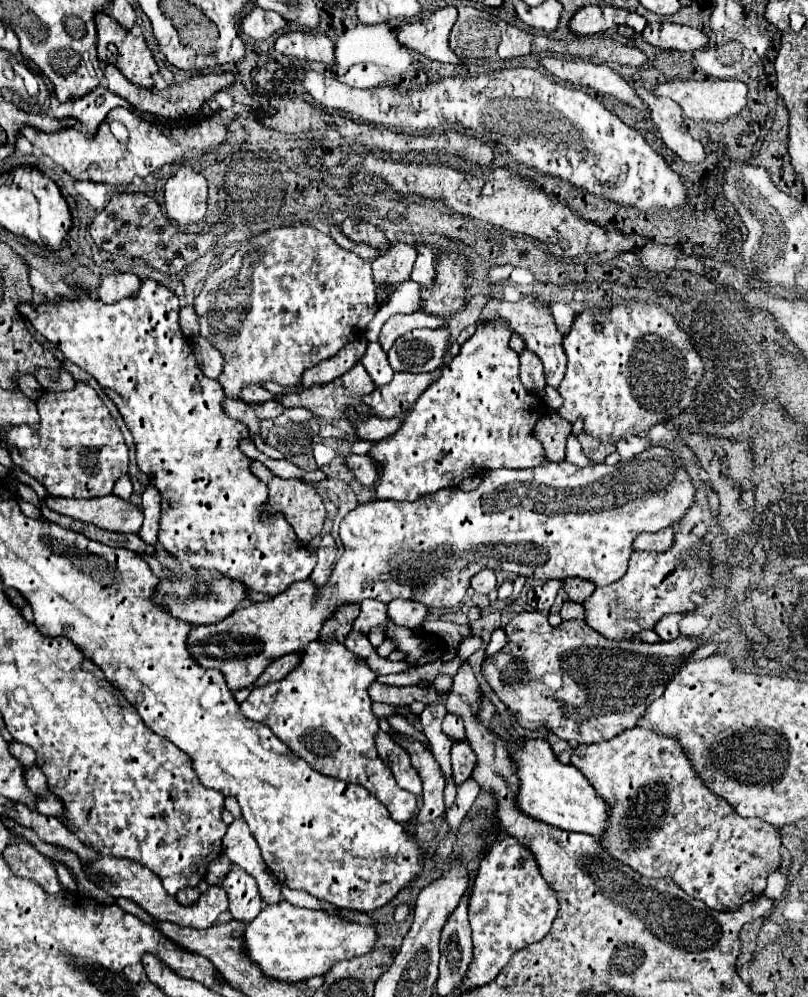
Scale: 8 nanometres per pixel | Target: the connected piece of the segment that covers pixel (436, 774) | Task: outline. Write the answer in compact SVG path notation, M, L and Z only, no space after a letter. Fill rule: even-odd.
M391 730L389 736L395 744L399 744L401 748L407 750L413 768L419 772L419 776L423 780L423 794L421 794L423 806L417 814L417 819L407 826L407 830L411 832L411 836L415 839L417 824L434 821L445 813L444 790L447 786L447 778L443 776L441 766L437 764L435 756L427 748L427 744L415 740L413 736L401 734L397 730Z

